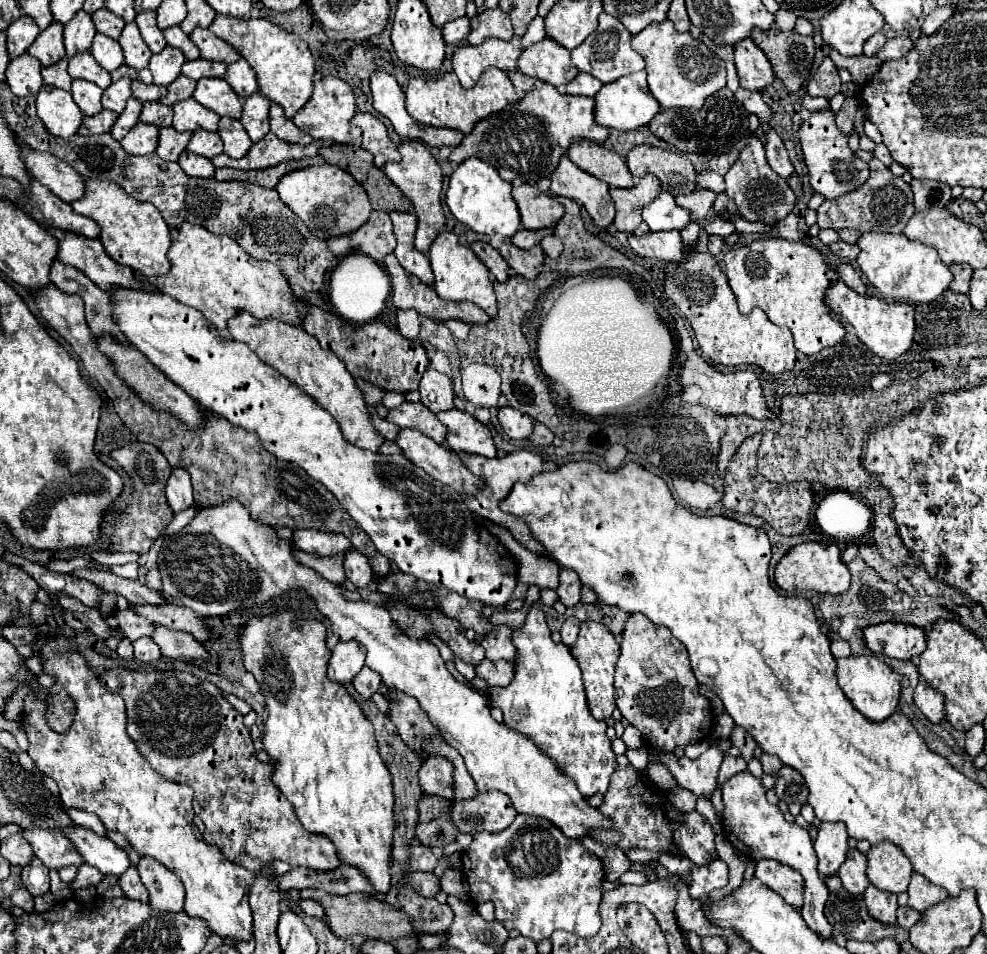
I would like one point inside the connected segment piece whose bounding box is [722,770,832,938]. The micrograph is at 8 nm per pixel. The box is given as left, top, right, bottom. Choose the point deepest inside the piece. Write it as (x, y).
(758, 829)

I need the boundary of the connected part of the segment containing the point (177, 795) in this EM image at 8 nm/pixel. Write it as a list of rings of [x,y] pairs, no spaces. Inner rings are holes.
[[[34,636],[30,646],[36,650],[38,642],[40,650],[34,652],[34,656],[42,660],[44,674],[56,680],[48,694],[68,692],[76,704],[76,714],[72,726],[58,734],[48,728],[46,722],[48,702],[30,692],[24,698],[22,724],[30,740],[30,758],[40,772],[58,784],[64,806],[96,814],[106,830],[124,834],[140,856],[150,856],[172,870],[186,888],[184,912],[188,916],[206,920],[208,928],[222,938],[252,938],[252,912],[246,898],[256,874],[226,860],[224,854],[218,852],[220,848],[204,844],[194,826],[192,788],[162,778],[150,768],[144,756],[140,756],[140,750],[132,744],[132,738],[126,732],[128,718],[124,700],[116,698],[116,694],[100,684],[98,674],[88,666],[70,636]]]

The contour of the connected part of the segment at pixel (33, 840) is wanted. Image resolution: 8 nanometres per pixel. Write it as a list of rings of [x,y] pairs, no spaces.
[[[44,830],[38,832],[22,832],[24,840],[32,844],[34,856],[50,870],[58,870],[62,866],[80,866],[84,860],[70,844],[70,840],[60,830]]]

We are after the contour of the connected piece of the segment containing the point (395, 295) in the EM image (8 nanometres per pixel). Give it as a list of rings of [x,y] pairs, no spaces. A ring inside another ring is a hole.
[[[388,254],[384,258],[384,268],[390,276],[390,282],[392,282],[392,302],[396,308],[402,308],[402,310],[416,310],[418,314],[426,316],[426,318],[432,318],[432,320],[450,320],[450,318],[458,318],[458,320],[464,320],[468,324],[486,324],[490,320],[490,316],[486,312],[482,312],[476,304],[472,302],[446,302],[446,300],[440,300],[440,296],[436,296],[434,288],[422,284],[420,280],[416,280],[416,276],[408,274],[396,260],[394,254]]]

